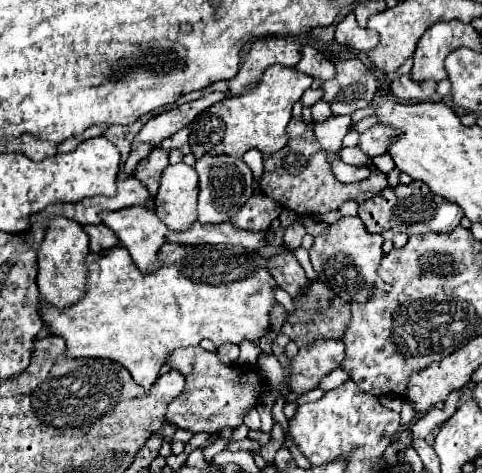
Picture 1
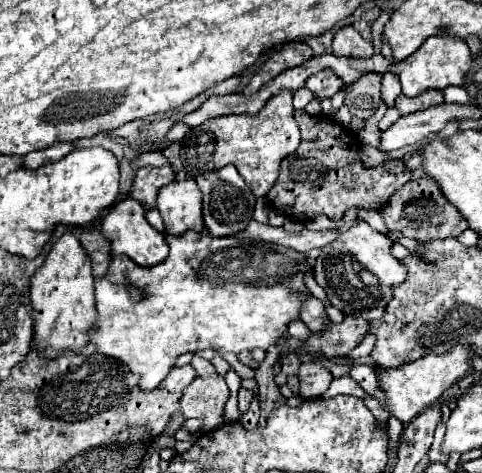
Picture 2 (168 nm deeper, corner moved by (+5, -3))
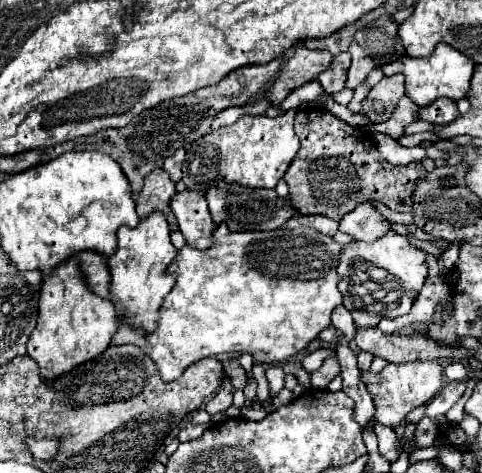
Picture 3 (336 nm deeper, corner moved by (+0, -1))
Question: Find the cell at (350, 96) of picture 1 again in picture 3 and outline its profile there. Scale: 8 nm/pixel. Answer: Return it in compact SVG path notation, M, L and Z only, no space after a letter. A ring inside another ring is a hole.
M385 76L377 86L371 88L363 100L363 112L371 122L385 122L391 118L399 100L405 96L405 76Z

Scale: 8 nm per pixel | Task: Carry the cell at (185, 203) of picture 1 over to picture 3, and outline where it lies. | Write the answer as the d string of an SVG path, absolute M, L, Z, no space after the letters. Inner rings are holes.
M183 190L173 196L171 210L177 218L179 230L185 236L187 244L197 250L211 248L213 232L217 224L211 218L211 212L207 208L205 196L201 192Z

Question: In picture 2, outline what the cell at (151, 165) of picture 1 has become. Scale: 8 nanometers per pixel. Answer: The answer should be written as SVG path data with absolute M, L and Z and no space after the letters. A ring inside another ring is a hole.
M160 166L160 168L138 168L130 196L138 202L144 204L144 208L156 208L156 194L158 190L174 180L174 172L170 166Z

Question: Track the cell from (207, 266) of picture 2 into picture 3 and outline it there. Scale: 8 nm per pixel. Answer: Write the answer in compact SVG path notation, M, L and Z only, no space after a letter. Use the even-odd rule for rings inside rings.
M221 224L213 240L209 250L185 246L169 266L169 272L177 274L177 282L159 310L157 330L147 336L151 358L165 382L177 380L191 364L225 352L247 352L261 364L285 362L303 352L331 324L331 312L343 304L343 296L337 290L337 264L343 244L337 244L333 236L307 226L273 232L231 232L227 224Z

